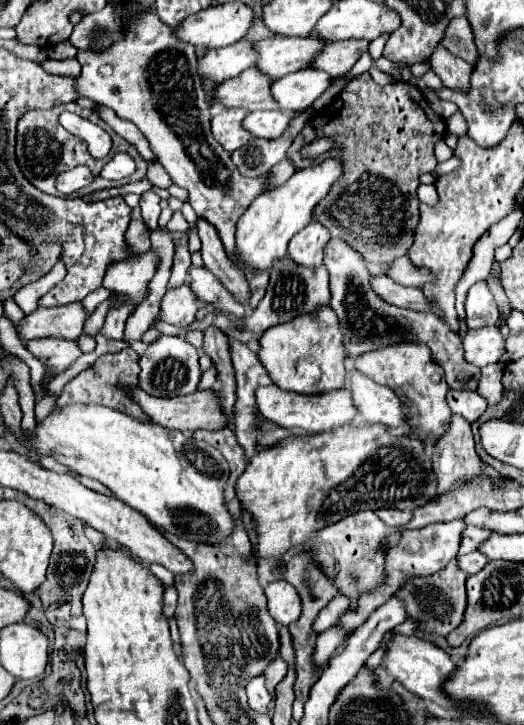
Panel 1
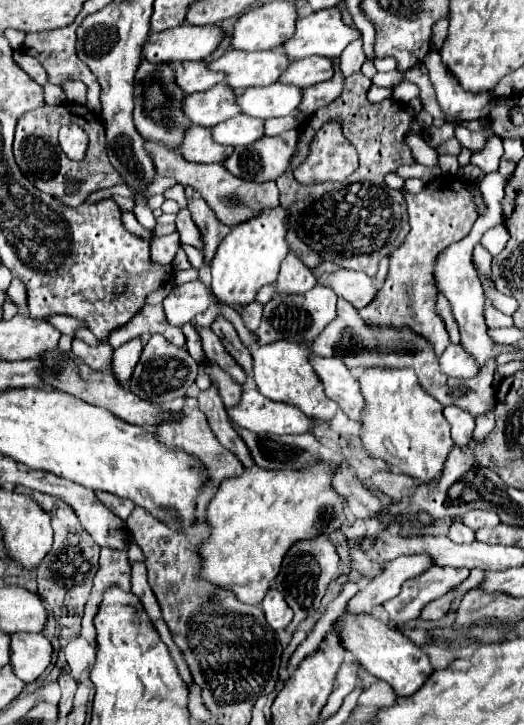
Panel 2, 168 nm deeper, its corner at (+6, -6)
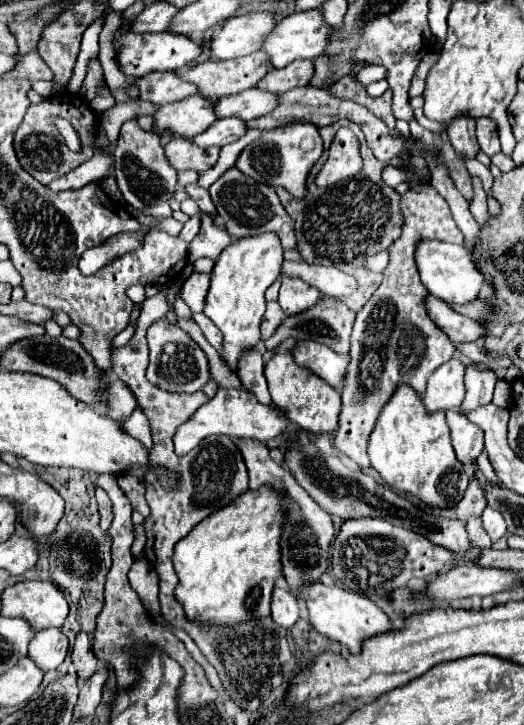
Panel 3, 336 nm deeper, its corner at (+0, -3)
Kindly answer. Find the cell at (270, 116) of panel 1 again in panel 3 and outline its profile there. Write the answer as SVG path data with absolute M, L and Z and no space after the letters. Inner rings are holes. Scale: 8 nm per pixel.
M226 117L226 119L218 119L214 125L210 125L210 129L206 129L206 133L196 135L194 143L200 147L210 147L210 145L224 147L224 145L234 143L240 137L244 137L246 131L248 131L246 121L240 121L236 117Z

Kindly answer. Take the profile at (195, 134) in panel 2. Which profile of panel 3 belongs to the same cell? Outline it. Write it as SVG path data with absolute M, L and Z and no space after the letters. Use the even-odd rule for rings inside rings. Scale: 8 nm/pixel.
M172 137L170 143L164 147L168 161L174 169L194 169L194 171L206 171L212 169L218 161L220 147L198 147L188 137Z

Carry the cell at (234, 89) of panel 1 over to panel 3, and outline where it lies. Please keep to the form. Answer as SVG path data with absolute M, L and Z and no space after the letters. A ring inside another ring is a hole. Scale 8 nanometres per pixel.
M200 93L176 103L162 105L154 115L156 133L168 129L174 135L184 137L196 137L198 133L204 133L216 119L218 115L214 109L214 99L202 97Z

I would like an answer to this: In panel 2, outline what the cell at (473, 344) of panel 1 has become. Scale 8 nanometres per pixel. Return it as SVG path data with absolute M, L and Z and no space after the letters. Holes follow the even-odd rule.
M452 344L446 348L446 352L440 358L440 368L444 376L460 378L460 380L468 380L478 374L476 360L470 354L466 354L460 344L458 346Z

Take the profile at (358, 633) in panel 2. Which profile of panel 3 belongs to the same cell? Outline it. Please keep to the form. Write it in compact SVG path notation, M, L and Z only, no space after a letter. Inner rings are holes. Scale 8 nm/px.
M316 583L316 585L310 585L308 589L300 591L298 597L302 597L306 601L312 627L316 631L320 631L322 635L326 635L328 639L346 645L350 649L350 653L362 653L364 639L394 631L394 625L388 619L388 615L380 607L376 607L370 599L366 599L354 591L340 589L340 587L326 587L322 583Z

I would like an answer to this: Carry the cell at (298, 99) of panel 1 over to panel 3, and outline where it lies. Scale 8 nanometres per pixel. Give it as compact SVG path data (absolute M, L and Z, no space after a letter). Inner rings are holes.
M252 87L252 89L246 89L244 93L220 97L216 101L216 115L220 119L240 117L244 121L250 121L250 119L258 119L272 113L278 105L280 105L280 95Z

